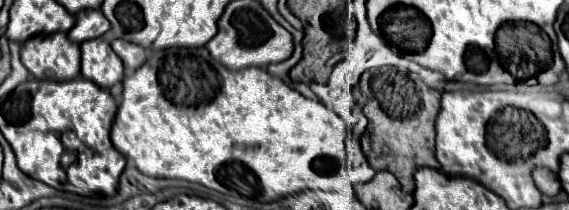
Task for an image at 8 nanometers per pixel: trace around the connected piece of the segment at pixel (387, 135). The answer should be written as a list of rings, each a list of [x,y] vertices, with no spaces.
[[[378,68],[364,74],[362,84],[354,88],[358,102],[362,104],[362,110],[368,118],[368,128],[360,138],[362,150],[374,170],[388,170],[396,174],[400,186],[408,192],[414,192],[414,172],[422,166],[428,168],[440,168],[436,156],[434,156],[434,122],[440,112],[440,92],[432,90],[424,84],[424,80],[418,74],[412,74],[408,70],[400,68]]]

